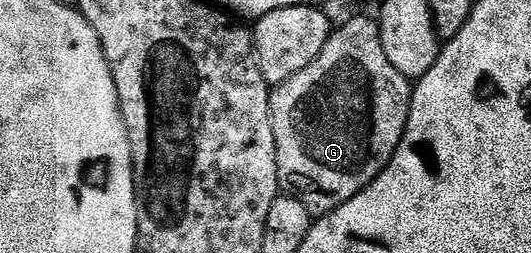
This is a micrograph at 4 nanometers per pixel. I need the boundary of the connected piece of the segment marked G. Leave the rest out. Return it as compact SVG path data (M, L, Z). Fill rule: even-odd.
M352 17L344 26L333 28L326 47L298 75L271 90L270 119L278 159L281 194L298 199L314 215L333 213L358 195L390 163L404 137L410 115L413 86L386 59L380 42L380 26L368 17Z

